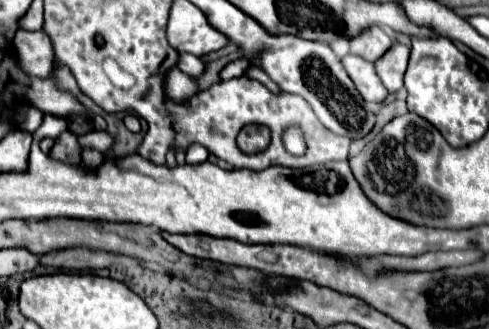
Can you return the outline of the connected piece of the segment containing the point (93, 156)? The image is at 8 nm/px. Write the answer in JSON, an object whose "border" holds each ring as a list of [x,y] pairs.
{"border":[[[86,148],[86,150],[84,150],[84,158],[82,158],[82,164],[84,164],[84,166],[96,168],[96,166],[100,166],[102,162],[104,162],[104,154],[102,154],[102,152],[98,152],[98,150],[94,150],[94,148]]]}

